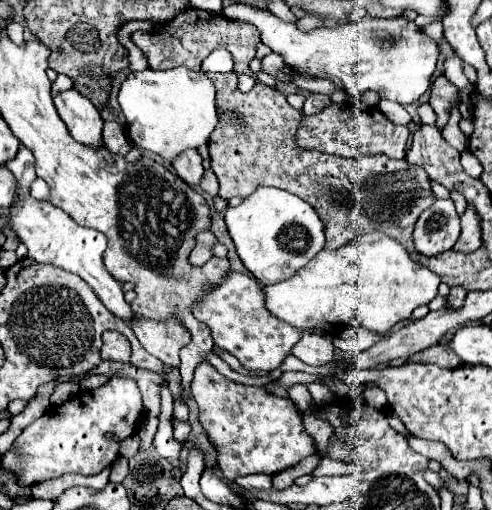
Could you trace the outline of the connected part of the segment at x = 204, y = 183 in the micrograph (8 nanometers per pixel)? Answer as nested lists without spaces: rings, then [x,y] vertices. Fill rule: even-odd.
[[[205,172],[205,176],[203,176],[203,180],[201,180],[201,184],[199,184],[205,192],[209,192],[211,196],[217,196],[217,192],[219,192],[219,184],[217,184],[217,176],[213,174],[213,172]]]

